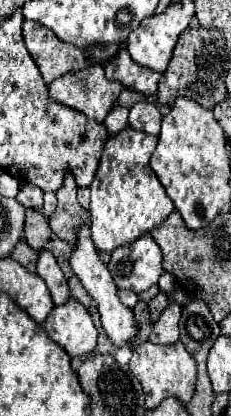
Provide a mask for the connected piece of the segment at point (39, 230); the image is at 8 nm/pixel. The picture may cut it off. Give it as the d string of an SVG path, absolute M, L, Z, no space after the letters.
M26 210L26 220L24 220L24 238L34 250L42 250L44 244L50 238L50 226L44 218L42 212L38 210Z

